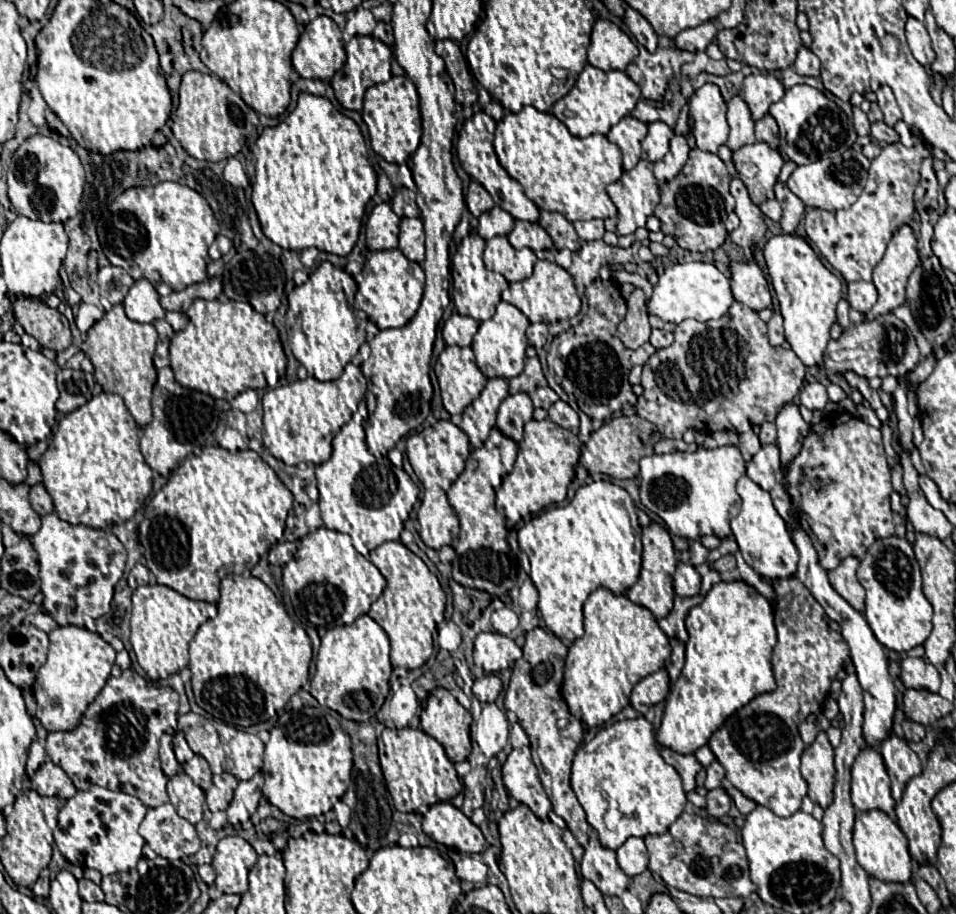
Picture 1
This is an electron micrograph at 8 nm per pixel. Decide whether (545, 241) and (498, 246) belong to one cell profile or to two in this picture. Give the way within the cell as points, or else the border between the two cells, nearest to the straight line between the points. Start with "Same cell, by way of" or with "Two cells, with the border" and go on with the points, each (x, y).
Two cells, with the border (507, 236), (509, 243), (515, 249), (519, 250), (529, 248), (535, 252)

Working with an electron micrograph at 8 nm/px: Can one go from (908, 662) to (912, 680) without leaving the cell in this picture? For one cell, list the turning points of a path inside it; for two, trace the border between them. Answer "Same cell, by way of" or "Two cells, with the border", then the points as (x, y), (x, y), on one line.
Same cell, by way of (916, 678)

